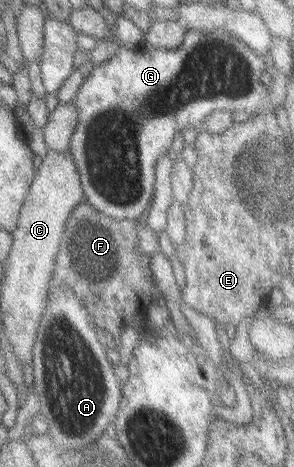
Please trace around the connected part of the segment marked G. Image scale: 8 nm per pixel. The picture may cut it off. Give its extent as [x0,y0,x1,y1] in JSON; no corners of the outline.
[68,28,268,220]

